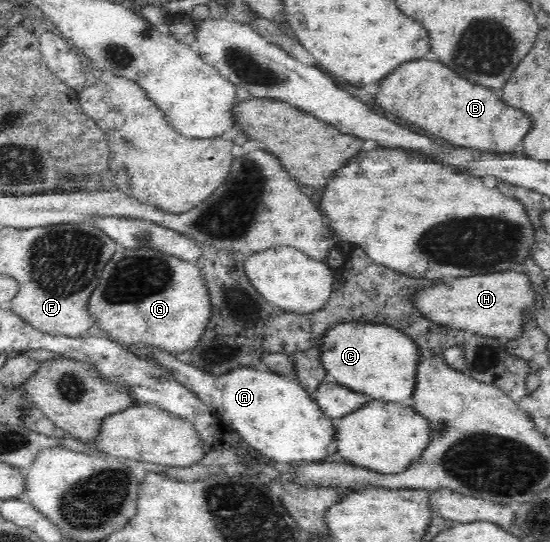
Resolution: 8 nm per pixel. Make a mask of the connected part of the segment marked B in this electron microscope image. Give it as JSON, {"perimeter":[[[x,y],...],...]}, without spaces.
{"perimeter":[[[434,60],[402,64],[379,86],[375,102],[381,108],[456,146],[470,146],[500,154],[512,152],[534,126],[534,120],[526,112],[510,108],[490,88],[472,84]]]}

